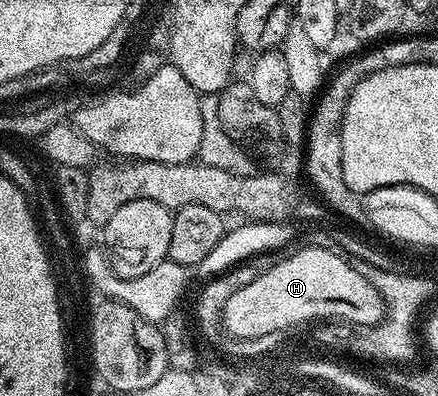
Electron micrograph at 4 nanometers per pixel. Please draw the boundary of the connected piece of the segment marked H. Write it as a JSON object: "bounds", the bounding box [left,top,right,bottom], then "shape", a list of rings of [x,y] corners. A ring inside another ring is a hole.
{"bounds":[222,247,386,339],"shape":[[[300,247],[295,255],[287,254],[280,265],[255,276],[248,285],[232,294],[222,311],[222,326],[227,335],[240,339],[264,337],[288,329],[293,321],[307,318],[312,309],[316,309],[319,316],[335,315],[335,320],[359,328],[377,328],[383,322],[386,302],[363,275],[356,273],[353,262],[345,263],[337,250]]]}

